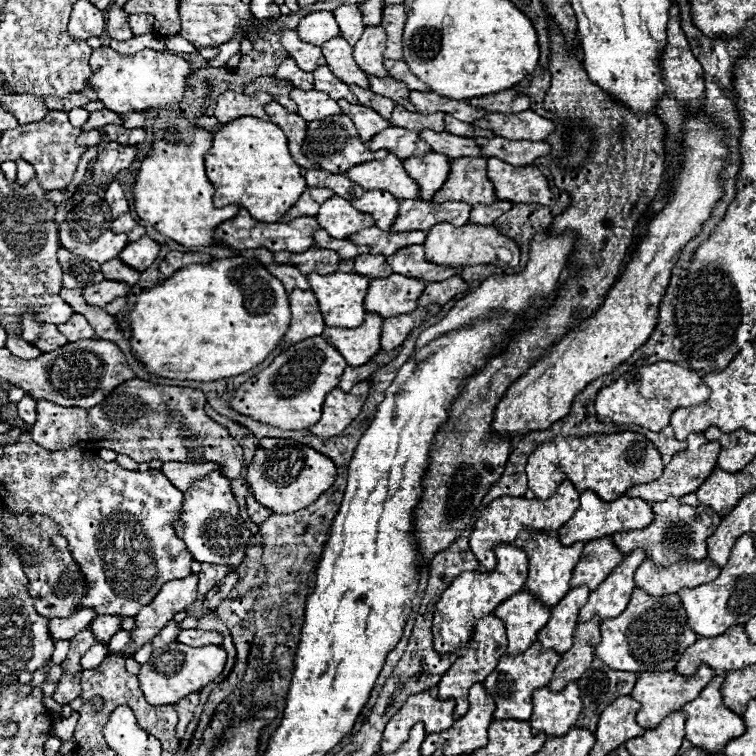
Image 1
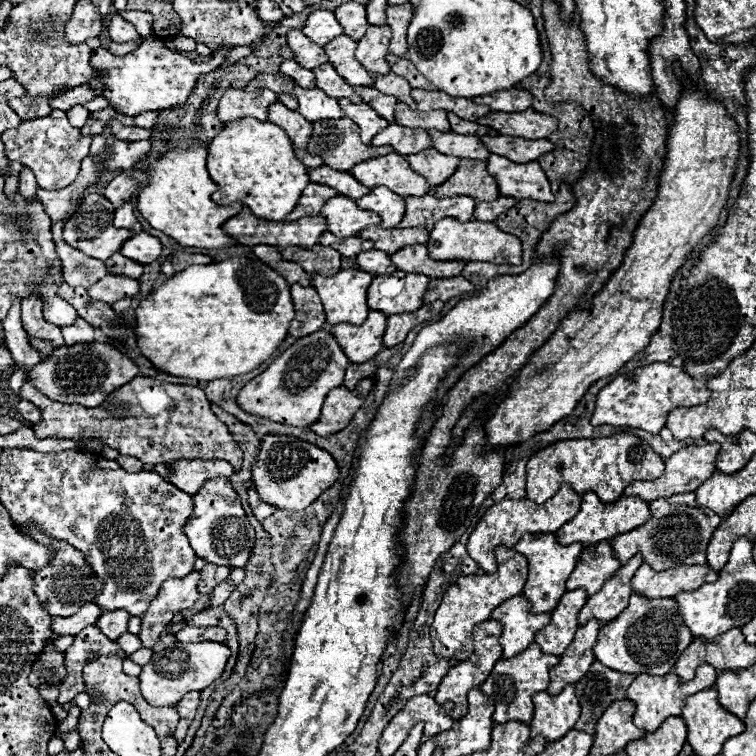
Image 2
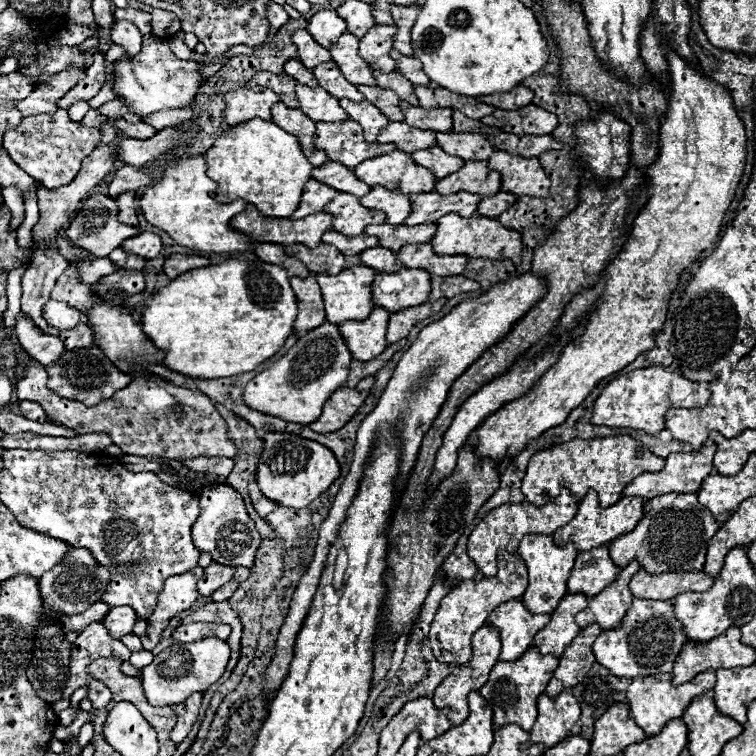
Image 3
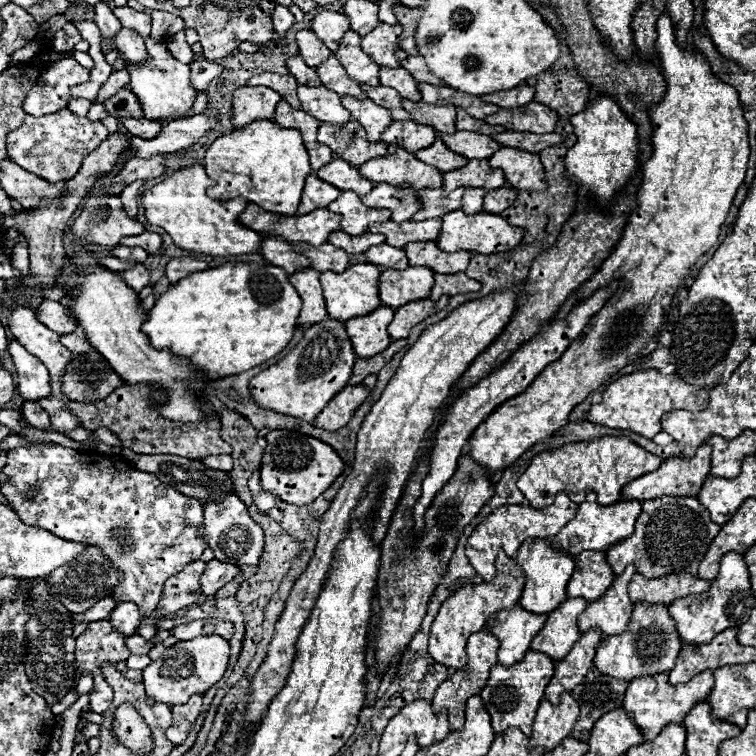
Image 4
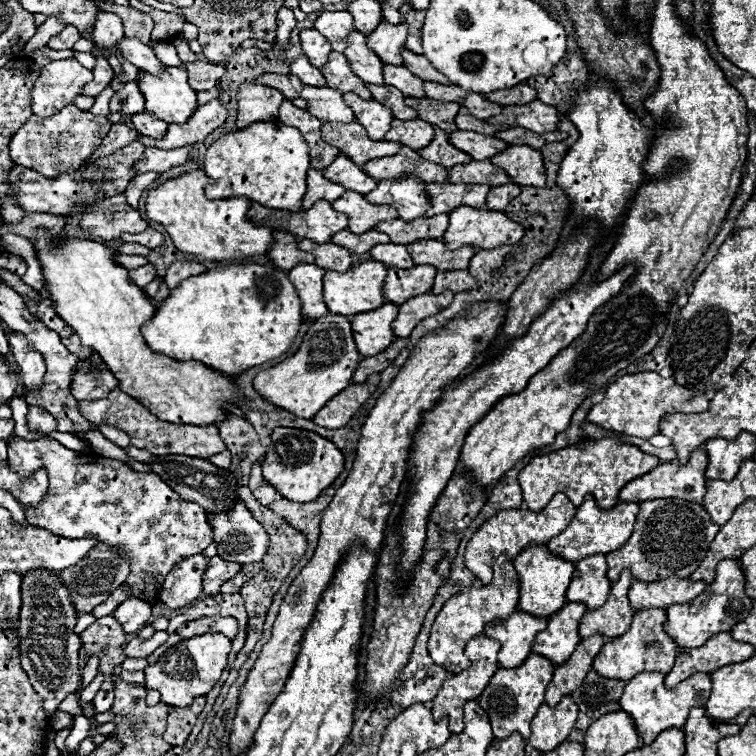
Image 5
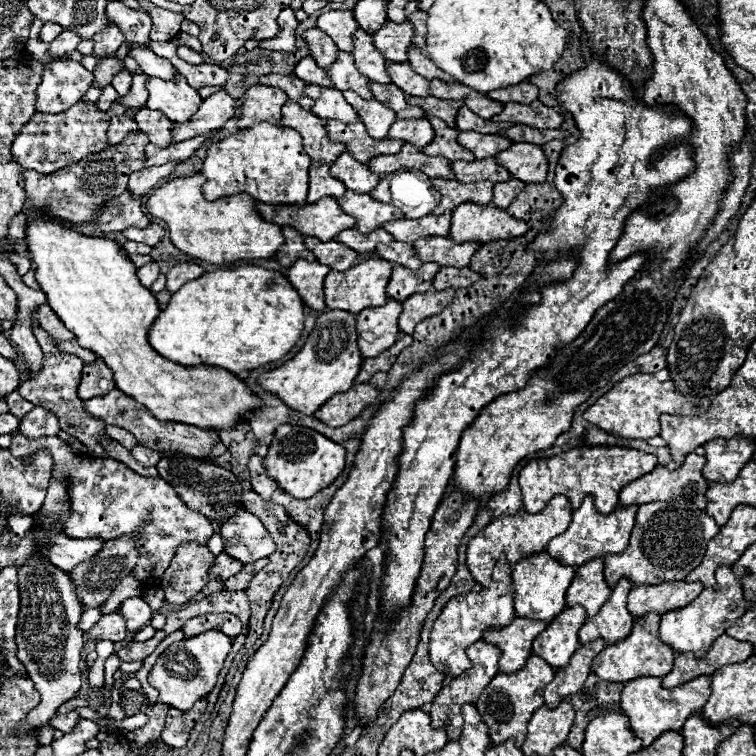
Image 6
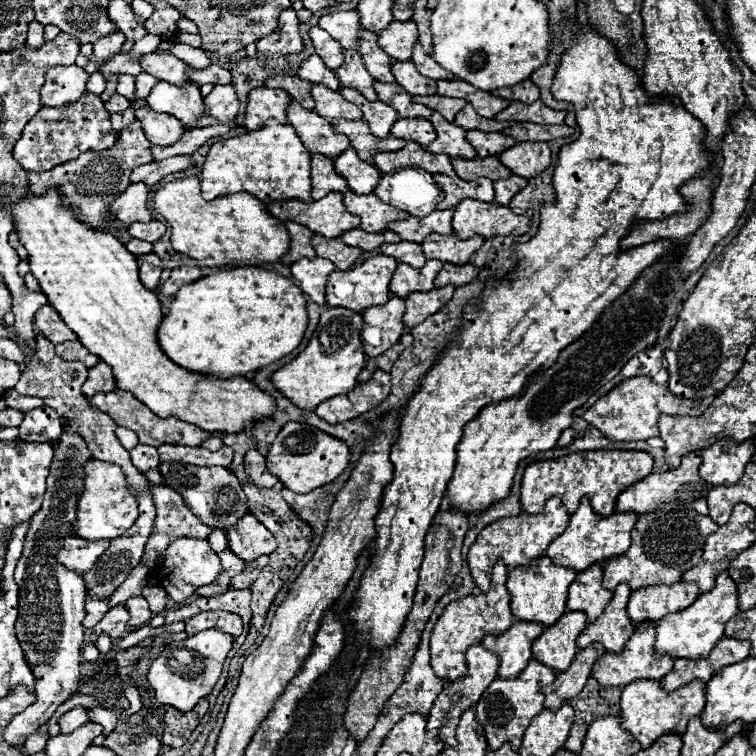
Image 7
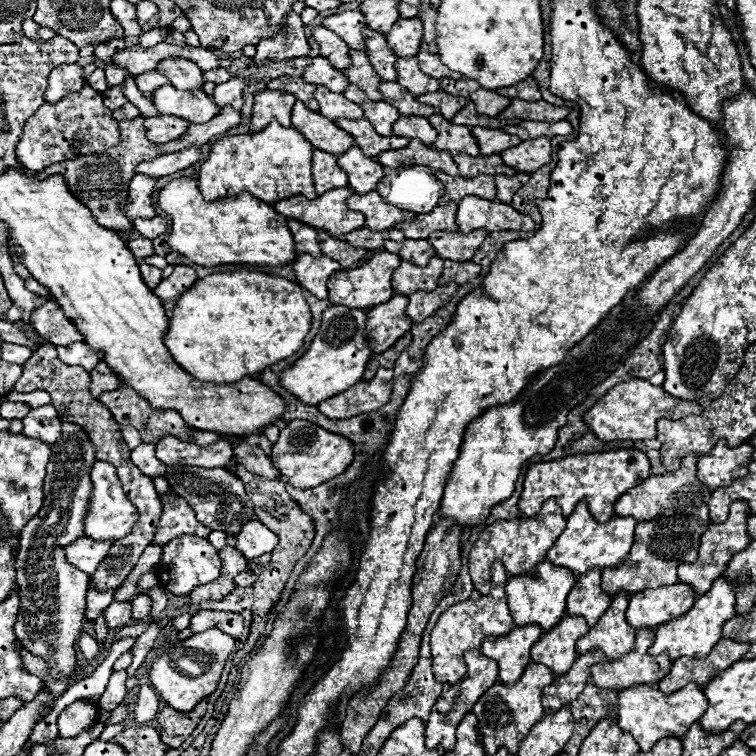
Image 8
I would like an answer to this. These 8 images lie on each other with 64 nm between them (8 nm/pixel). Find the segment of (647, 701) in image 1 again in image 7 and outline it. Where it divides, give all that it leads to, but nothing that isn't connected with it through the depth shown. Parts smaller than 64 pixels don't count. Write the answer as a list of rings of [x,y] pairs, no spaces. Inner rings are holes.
[[[636,680],[622,690],[622,728],[628,730],[642,744],[642,748],[650,748],[662,734],[682,734],[688,720],[704,710],[704,702],[706,684],[702,680],[692,680],[690,684],[672,692],[662,690],[658,680]]]

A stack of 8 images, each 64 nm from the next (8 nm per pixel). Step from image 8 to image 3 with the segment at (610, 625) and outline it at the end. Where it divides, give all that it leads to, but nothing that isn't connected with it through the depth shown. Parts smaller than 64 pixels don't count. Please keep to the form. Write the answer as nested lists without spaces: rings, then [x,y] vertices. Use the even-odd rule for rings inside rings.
[[[632,560],[626,568],[620,570],[618,578],[610,586],[606,586],[598,596],[590,598],[588,606],[576,614],[578,626],[586,628],[588,624],[596,622],[604,630],[616,628],[624,618],[626,610],[630,608],[632,592],[628,588],[628,582],[636,574],[636,570],[640,570],[640,562]]]

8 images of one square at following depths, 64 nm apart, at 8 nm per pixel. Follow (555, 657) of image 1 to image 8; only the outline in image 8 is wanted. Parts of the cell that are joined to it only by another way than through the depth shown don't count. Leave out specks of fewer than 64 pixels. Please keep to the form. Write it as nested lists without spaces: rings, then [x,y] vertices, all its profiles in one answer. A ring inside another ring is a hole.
[[[528,664],[524,674],[514,684],[502,684],[496,682],[492,688],[488,688],[480,700],[474,704],[472,712],[478,718],[478,724],[482,726],[480,732],[484,736],[484,750],[486,754],[498,752],[500,746],[508,746],[512,754],[518,752],[518,744],[526,736],[526,732],[544,716],[542,708],[542,688],[552,684],[554,672],[550,668],[544,668],[544,664]]]

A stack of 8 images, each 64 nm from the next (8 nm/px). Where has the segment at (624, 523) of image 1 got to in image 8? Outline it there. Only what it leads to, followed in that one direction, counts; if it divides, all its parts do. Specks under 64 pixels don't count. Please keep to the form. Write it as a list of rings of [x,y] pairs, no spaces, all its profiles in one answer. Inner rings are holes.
[[[578,502],[576,510],[568,516],[568,524],[566,524],[564,532],[552,544],[546,558],[556,566],[564,566],[564,568],[572,570],[576,576],[586,574],[588,570],[592,570],[596,566],[610,568],[610,566],[622,564],[632,548],[636,524],[638,522],[632,520],[632,516],[612,516],[608,522],[596,522],[592,518],[592,514],[588,512],[586,502]]]

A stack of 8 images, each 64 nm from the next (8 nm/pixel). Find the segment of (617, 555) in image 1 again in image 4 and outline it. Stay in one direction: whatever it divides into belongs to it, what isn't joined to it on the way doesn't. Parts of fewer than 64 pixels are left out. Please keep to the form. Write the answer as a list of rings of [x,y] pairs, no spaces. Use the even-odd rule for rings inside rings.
[[[580,552],[580,556],[574,556],[574,562],[576,568],[568,582],[568,596],[586,598],[588,602],[602,598],[616,578],[606,560],[606,552]]]

